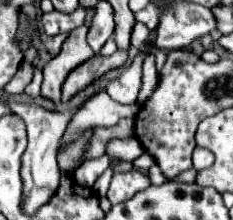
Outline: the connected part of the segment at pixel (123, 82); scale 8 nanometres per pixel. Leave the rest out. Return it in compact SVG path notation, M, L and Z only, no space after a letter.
M139 53L135 61L131 63L131 67L123 69L121 77L107 87L107 93L111 95L111 99L115 99L117 103L127 103L127 105L137 103L137 95L141 91L143 59L145 59L145 53Z

